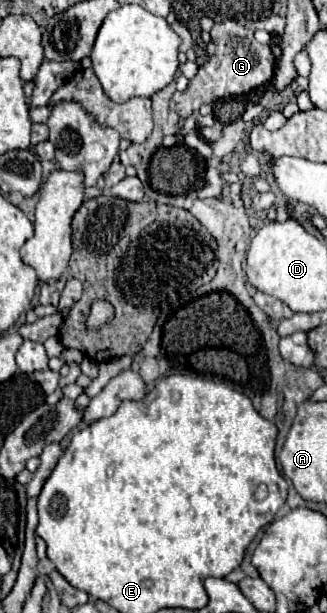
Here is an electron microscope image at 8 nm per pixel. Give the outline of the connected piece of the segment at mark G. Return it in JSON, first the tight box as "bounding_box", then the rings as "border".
{"bounding_box":[188,20,276,102],"border":[[[226,20],[214,24],[210,36],[212,36],[210,46],[206,46],[210,60],[198,68],[198,74],[188,84],[188,92],[194,98],[202,102],[214,102],[226,96],[240,96],[248,94],[252,88],[268,84],[274,78],[274,66],[276,66],[274,54],[270,46],[262,46],[260,42],[256,42],[252,30],[244,28],[236,20]]]}

